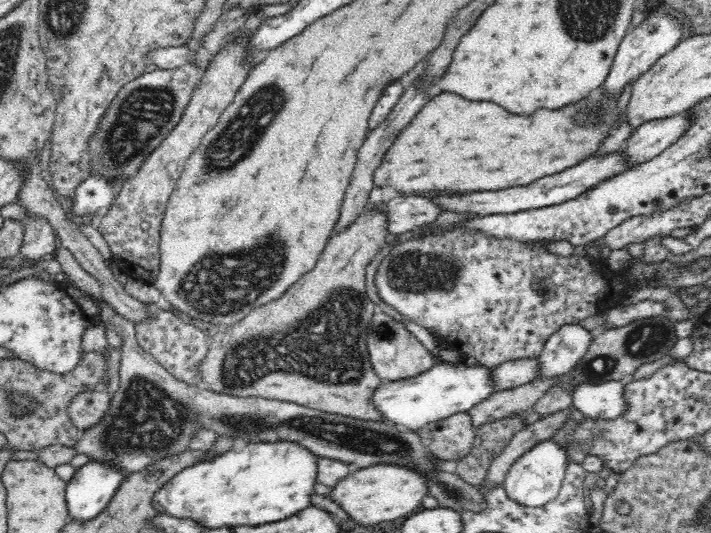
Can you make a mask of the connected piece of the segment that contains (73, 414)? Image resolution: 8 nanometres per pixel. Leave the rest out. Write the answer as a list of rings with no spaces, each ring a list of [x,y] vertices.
[[[99,388],[75,396],[70,402],[68,414],[74,426],[83,432],[96,427],[100,420],[107,416],[110,407],[111,393]]]

